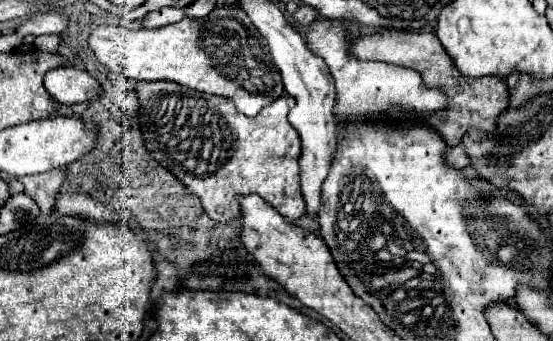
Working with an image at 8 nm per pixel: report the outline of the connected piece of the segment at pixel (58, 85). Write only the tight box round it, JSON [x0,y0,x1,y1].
[44,65,102,105]

